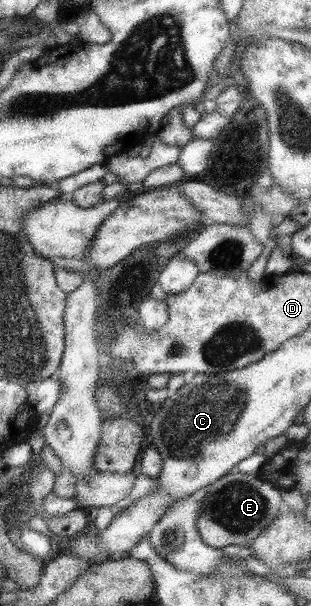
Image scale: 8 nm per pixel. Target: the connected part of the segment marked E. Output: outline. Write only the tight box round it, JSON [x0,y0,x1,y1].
[196,473,284,549]

